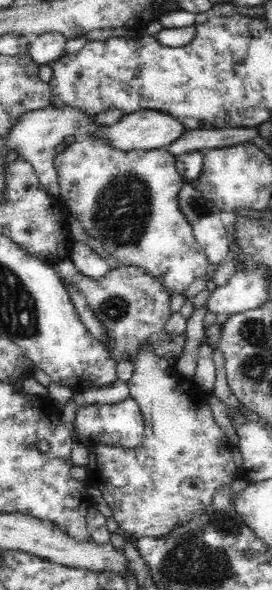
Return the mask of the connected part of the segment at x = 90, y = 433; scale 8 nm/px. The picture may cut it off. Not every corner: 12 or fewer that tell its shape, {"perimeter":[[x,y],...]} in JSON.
{"perimeter":[[134,398],[77,406],[73,442],[135,448],[145,434]]}

